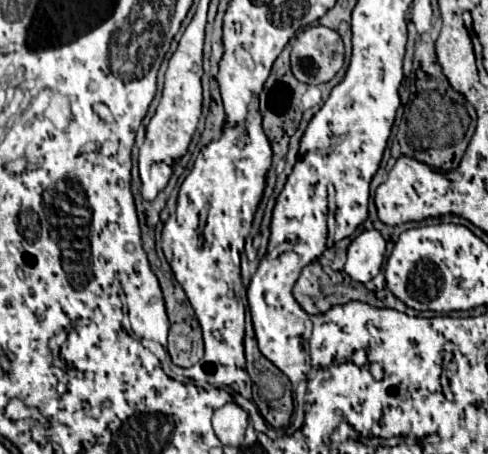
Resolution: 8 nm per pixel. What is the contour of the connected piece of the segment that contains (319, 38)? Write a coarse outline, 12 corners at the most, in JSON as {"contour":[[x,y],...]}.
{"contour":[[311,26],[291,48],[299,82],[325,84],[343,66],[341,36]]}

